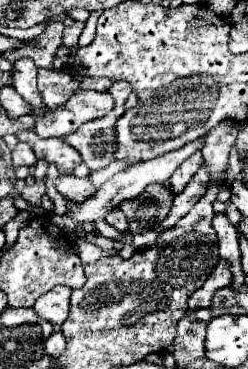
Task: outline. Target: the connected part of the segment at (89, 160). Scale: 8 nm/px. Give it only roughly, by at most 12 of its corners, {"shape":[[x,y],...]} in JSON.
{"shape":[[127,81],[111,87],[115,109],[63,139],[91,171],[115,161],[115,123],[131,93]]}

